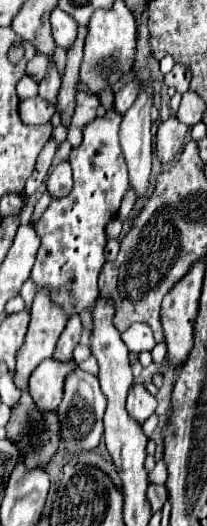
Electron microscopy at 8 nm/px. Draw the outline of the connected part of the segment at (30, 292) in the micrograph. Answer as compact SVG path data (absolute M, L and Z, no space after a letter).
M30 278L24 282L24 286L22 286L22 290L20 290L20 296L22 296L24 304L26 304L26 310L30 310L32 300L34 300L34 296L36 296L36 286L34 286L34 282L32 282Z

